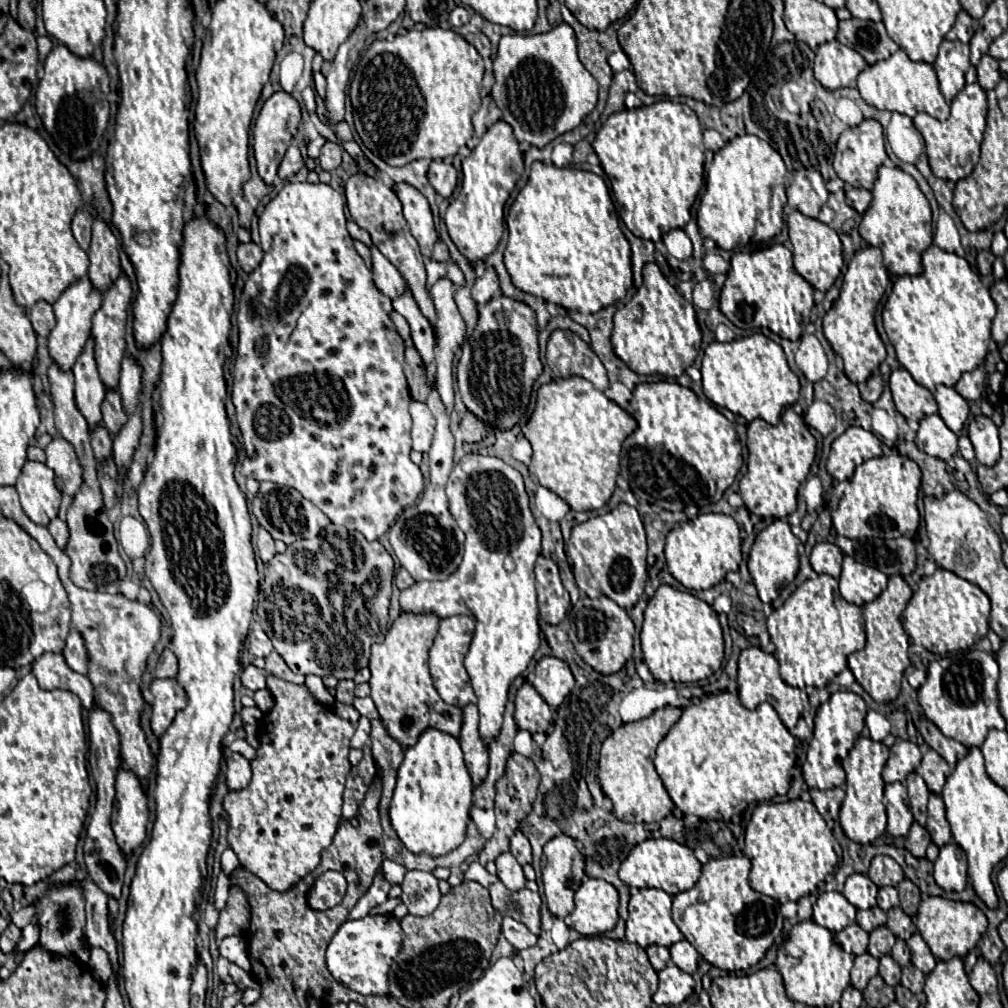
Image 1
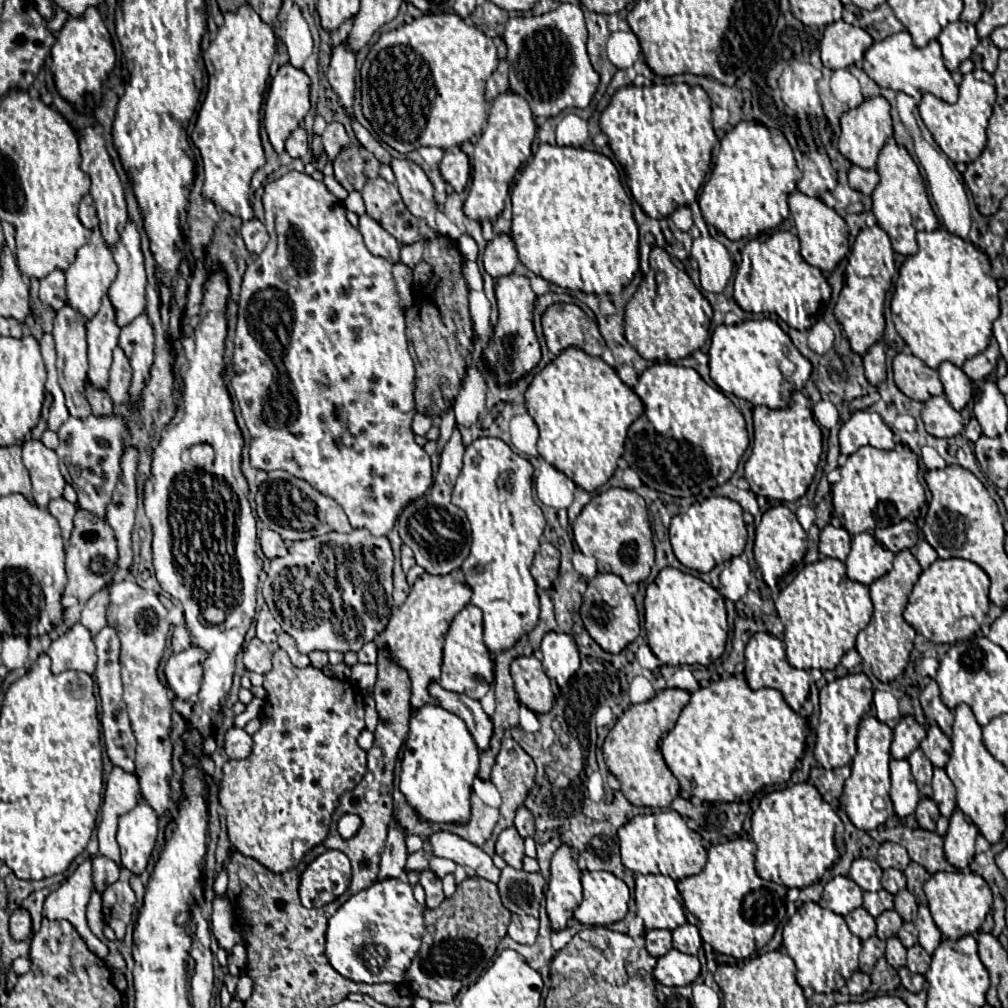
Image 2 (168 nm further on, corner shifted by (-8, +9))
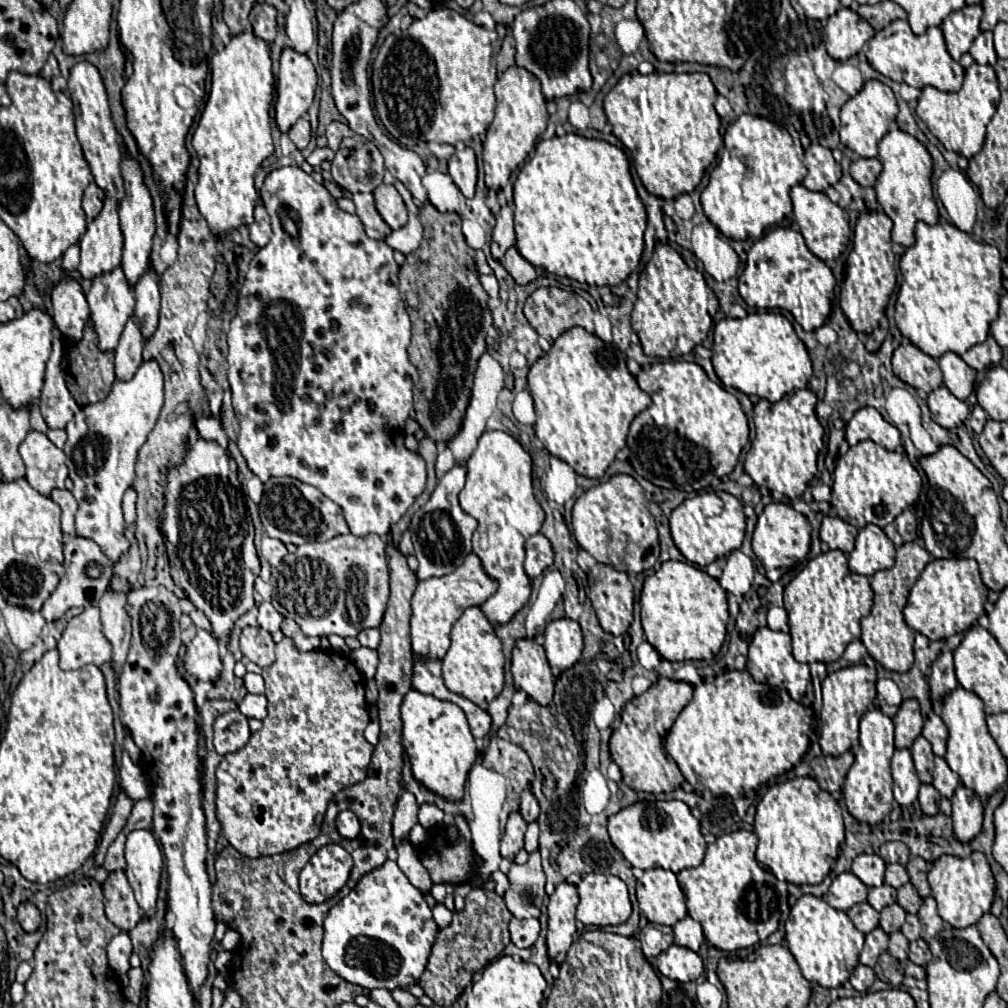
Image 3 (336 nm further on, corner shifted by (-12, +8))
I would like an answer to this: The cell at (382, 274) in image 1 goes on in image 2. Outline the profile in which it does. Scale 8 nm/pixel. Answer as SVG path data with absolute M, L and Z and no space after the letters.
M368 214L360 216L360 234L364 236L366 248L380 256L386 258L392 264L400 262L400 244L396 242L394 236L390 236L376 220L372 220Z

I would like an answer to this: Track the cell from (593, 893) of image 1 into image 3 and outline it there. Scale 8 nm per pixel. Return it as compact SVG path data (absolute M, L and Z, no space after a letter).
M598 873L584 875L578 885L578 895L580 895L580 903L578 903L576 919L582 921L584 925L594 925L594 927L620 925L632 913L632 903L628 897L626 883L614 875L598 875Z

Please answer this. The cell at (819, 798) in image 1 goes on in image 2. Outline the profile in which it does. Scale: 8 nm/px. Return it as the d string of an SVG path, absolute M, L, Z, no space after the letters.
M818 766L818 768L812 770L809 781L818 788L818 792L822 794L822 798L826 802L832 802L832 800L838 800L842 796L844 782L848 780L848 776L850 776L850 768L848 766L830 770L830 772Z

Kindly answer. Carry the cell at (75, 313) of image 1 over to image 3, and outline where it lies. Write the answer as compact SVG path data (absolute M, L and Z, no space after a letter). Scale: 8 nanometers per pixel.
M106 195L100 215L88 223L88 229L80 239L82 251L78 271L84 279L94 279L100 273L112 271L122 263L122 247L124 237L118 221L118 205Z

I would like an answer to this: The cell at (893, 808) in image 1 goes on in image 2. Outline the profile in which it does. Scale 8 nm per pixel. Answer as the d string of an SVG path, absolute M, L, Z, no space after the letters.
M890 760L890 778L892 778L892 802L894 810L900 818L906 818L916 812L920 802L920 792L910 772L910 764L906 760Z

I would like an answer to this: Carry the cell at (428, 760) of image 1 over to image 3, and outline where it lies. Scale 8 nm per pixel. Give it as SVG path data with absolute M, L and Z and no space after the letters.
M410 689L402 701L402 745L410 757L414 777L434 793L458 801L464 795L464 785L470 767L476 761L478 749L470 733L464 711L450 703Z

